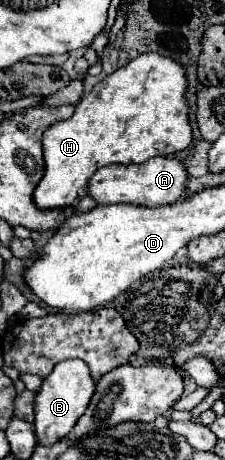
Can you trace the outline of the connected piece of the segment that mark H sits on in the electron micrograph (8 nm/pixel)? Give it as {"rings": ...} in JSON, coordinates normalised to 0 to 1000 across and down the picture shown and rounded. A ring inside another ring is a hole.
{"rings":[[[640,115],[587,128],[569,141],[516,150],[471,163],[400,207],[364,211],[338,228],[329,250],[302,263],[258,263],[222,280],[204,280],[187,315],[196,315],[196,385],[151,415],[151,441],[178,454],[240,450],[311,450],[373,420],[400,385],[427,367],[489,354],[640,354],[693,337],[773,337],[827,324],[853,307],[853,276],[836,259],[836,172],[827,150],[791,141],[791,133],[756,124],[720,124],[702,115]]]}

